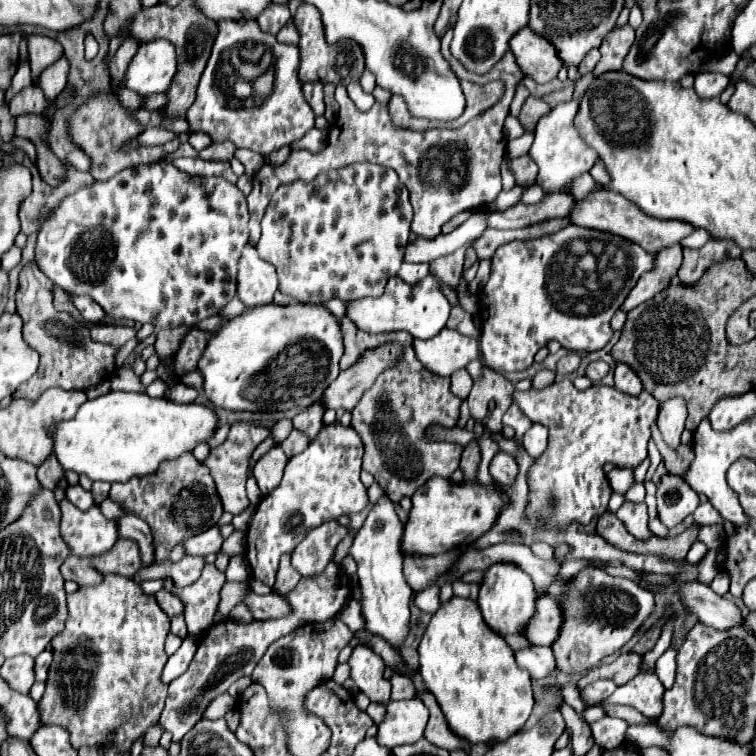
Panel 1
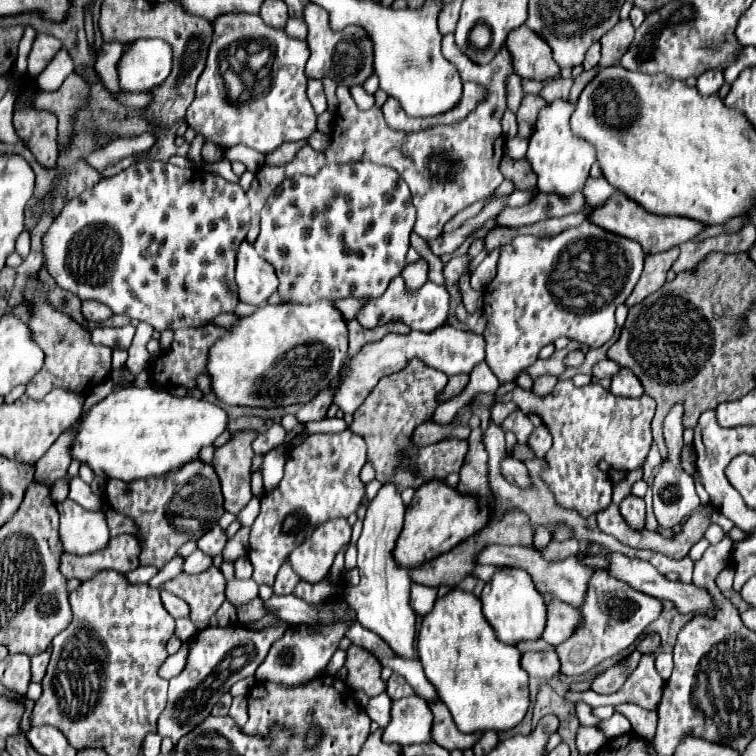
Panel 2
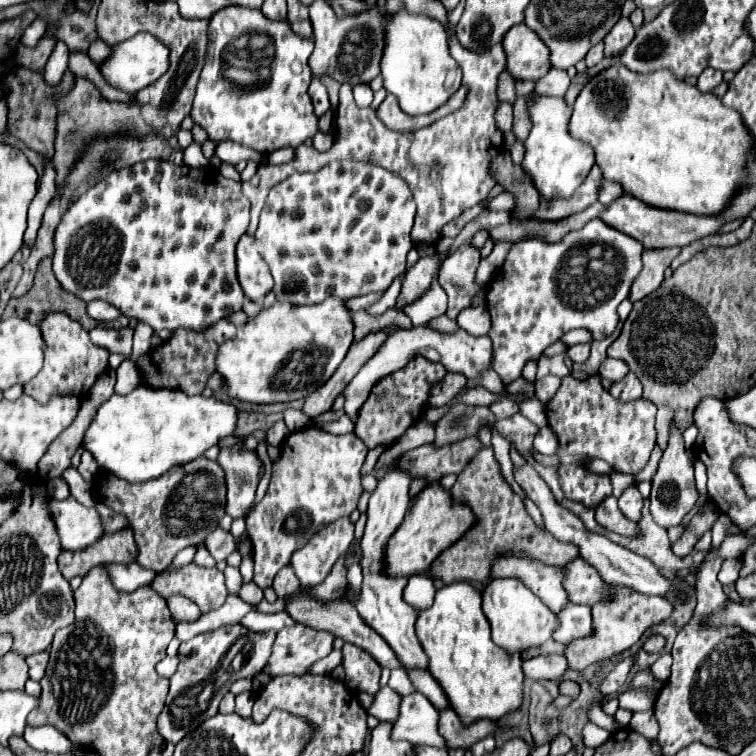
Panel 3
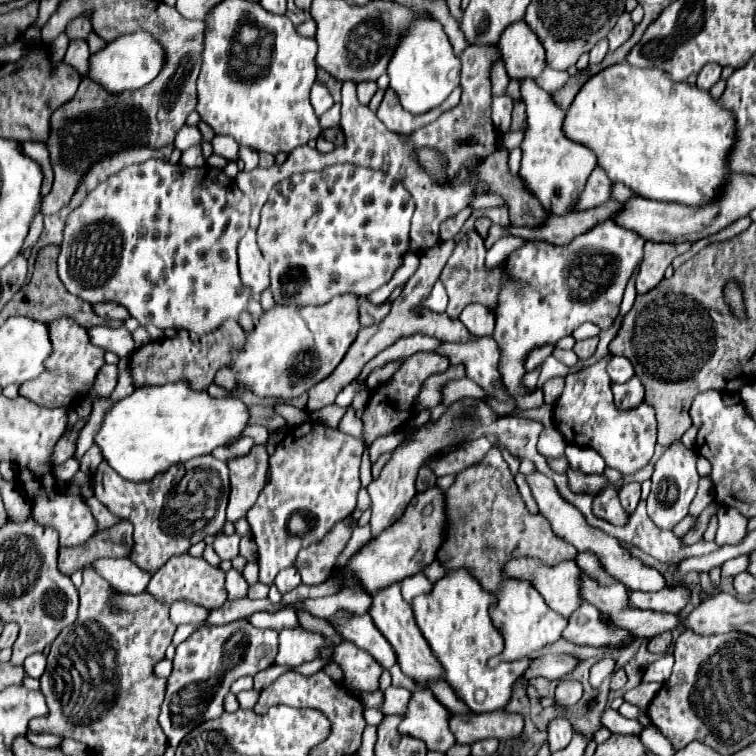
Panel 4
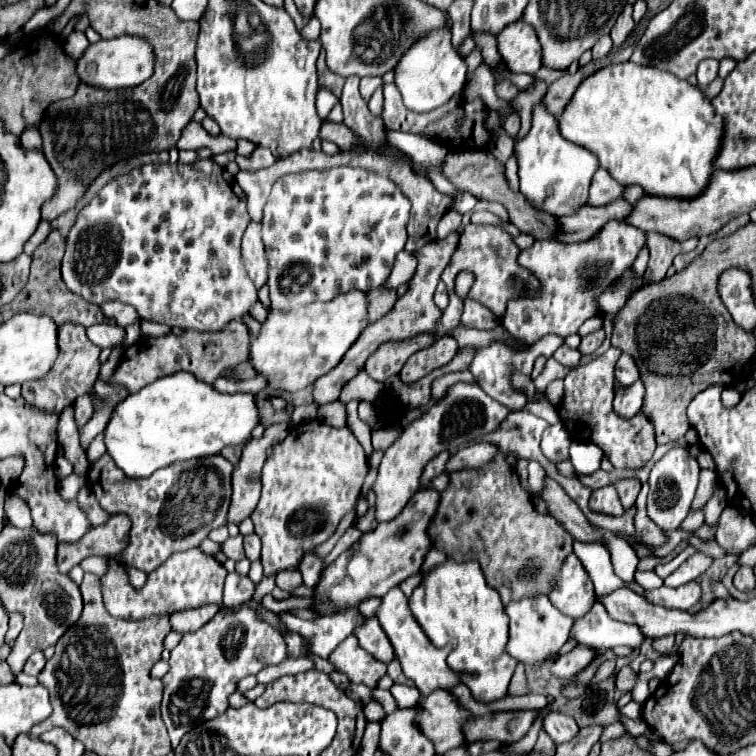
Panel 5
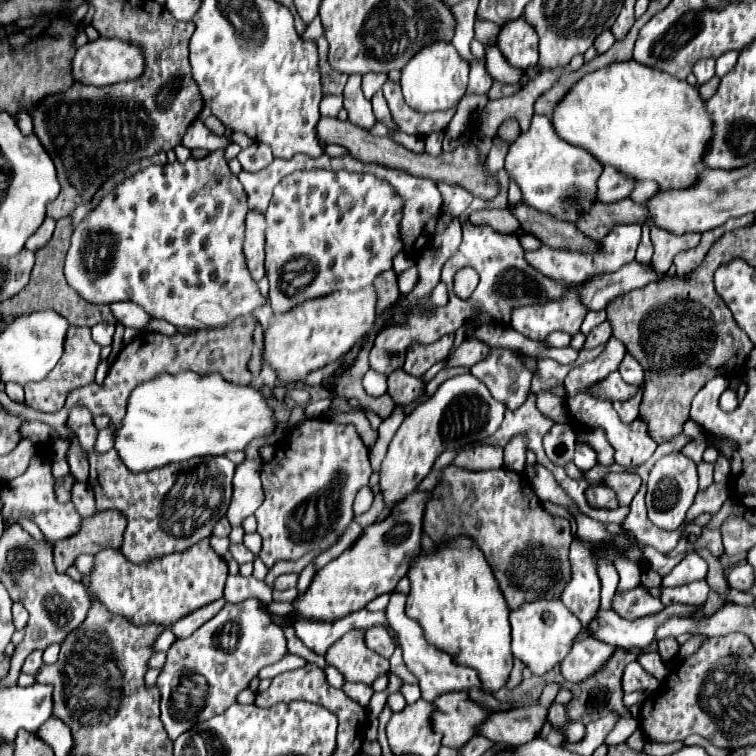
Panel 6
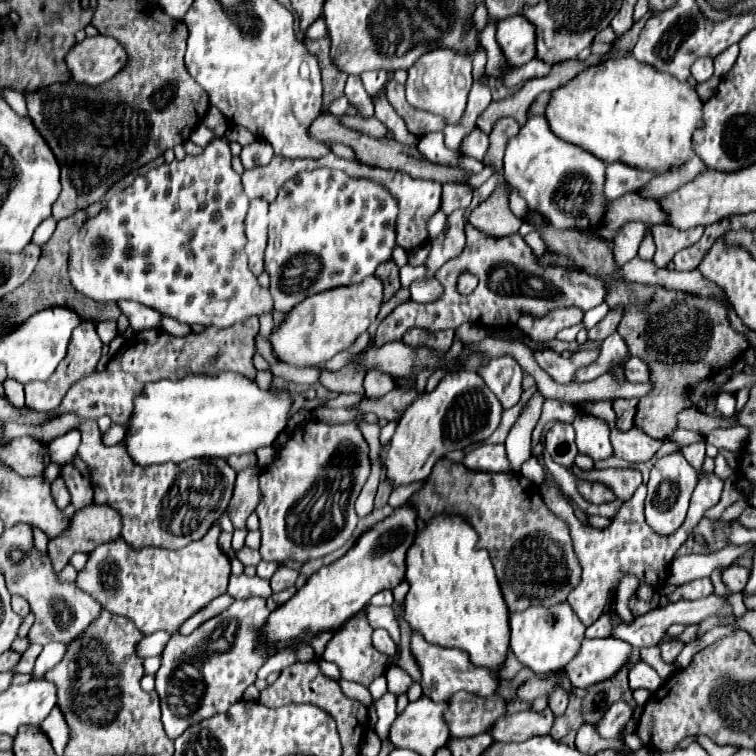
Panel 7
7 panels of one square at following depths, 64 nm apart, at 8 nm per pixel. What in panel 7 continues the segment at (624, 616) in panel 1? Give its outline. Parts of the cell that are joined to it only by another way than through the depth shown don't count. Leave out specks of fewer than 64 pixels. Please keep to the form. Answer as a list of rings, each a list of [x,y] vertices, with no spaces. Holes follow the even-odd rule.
[[[698,578],[698,580],[692,580],[688,584],[682,584],[674,594],[668,596],[670,602],[676,602],[676,600],[698,600],[698,598],[706,598],[714,594],[714,584],[710,578]]]

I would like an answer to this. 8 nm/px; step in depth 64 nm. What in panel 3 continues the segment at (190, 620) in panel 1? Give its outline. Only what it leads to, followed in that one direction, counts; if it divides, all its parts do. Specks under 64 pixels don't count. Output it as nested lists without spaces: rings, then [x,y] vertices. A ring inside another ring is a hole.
[[[194,562],[156,574],[150,586],[162,598],[188,596],[202,608],[202,614],[220,608],[228,596],[224,574],[218,568],[204,568]]]

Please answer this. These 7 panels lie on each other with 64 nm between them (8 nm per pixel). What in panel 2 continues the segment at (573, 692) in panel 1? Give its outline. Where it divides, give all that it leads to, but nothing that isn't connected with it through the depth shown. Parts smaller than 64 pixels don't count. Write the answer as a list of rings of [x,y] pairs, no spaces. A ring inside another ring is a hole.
[[[584,702],[578,704],[578,720],[580,720],[582,726],[598,726],[602,722],[598,716],[594,716],[592,708],[588,704],[584,704]]]

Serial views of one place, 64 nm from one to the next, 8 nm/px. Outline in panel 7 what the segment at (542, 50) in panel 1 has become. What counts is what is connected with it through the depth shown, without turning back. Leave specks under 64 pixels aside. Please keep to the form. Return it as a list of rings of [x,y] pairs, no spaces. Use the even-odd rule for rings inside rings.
[[[522,14],[500,20],[496,40],[510,66],[522,66],[536,56],[534,28]]]

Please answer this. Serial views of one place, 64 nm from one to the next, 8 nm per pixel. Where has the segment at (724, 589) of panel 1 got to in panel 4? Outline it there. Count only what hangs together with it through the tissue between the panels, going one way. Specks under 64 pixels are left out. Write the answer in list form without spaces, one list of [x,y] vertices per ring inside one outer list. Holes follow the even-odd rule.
[[[744,554],[737,558],[733,558],[724,562],[721,566],[721,576],[736,576],[740,572],[747,569],[749,565],[749,556],[750,554]]]

